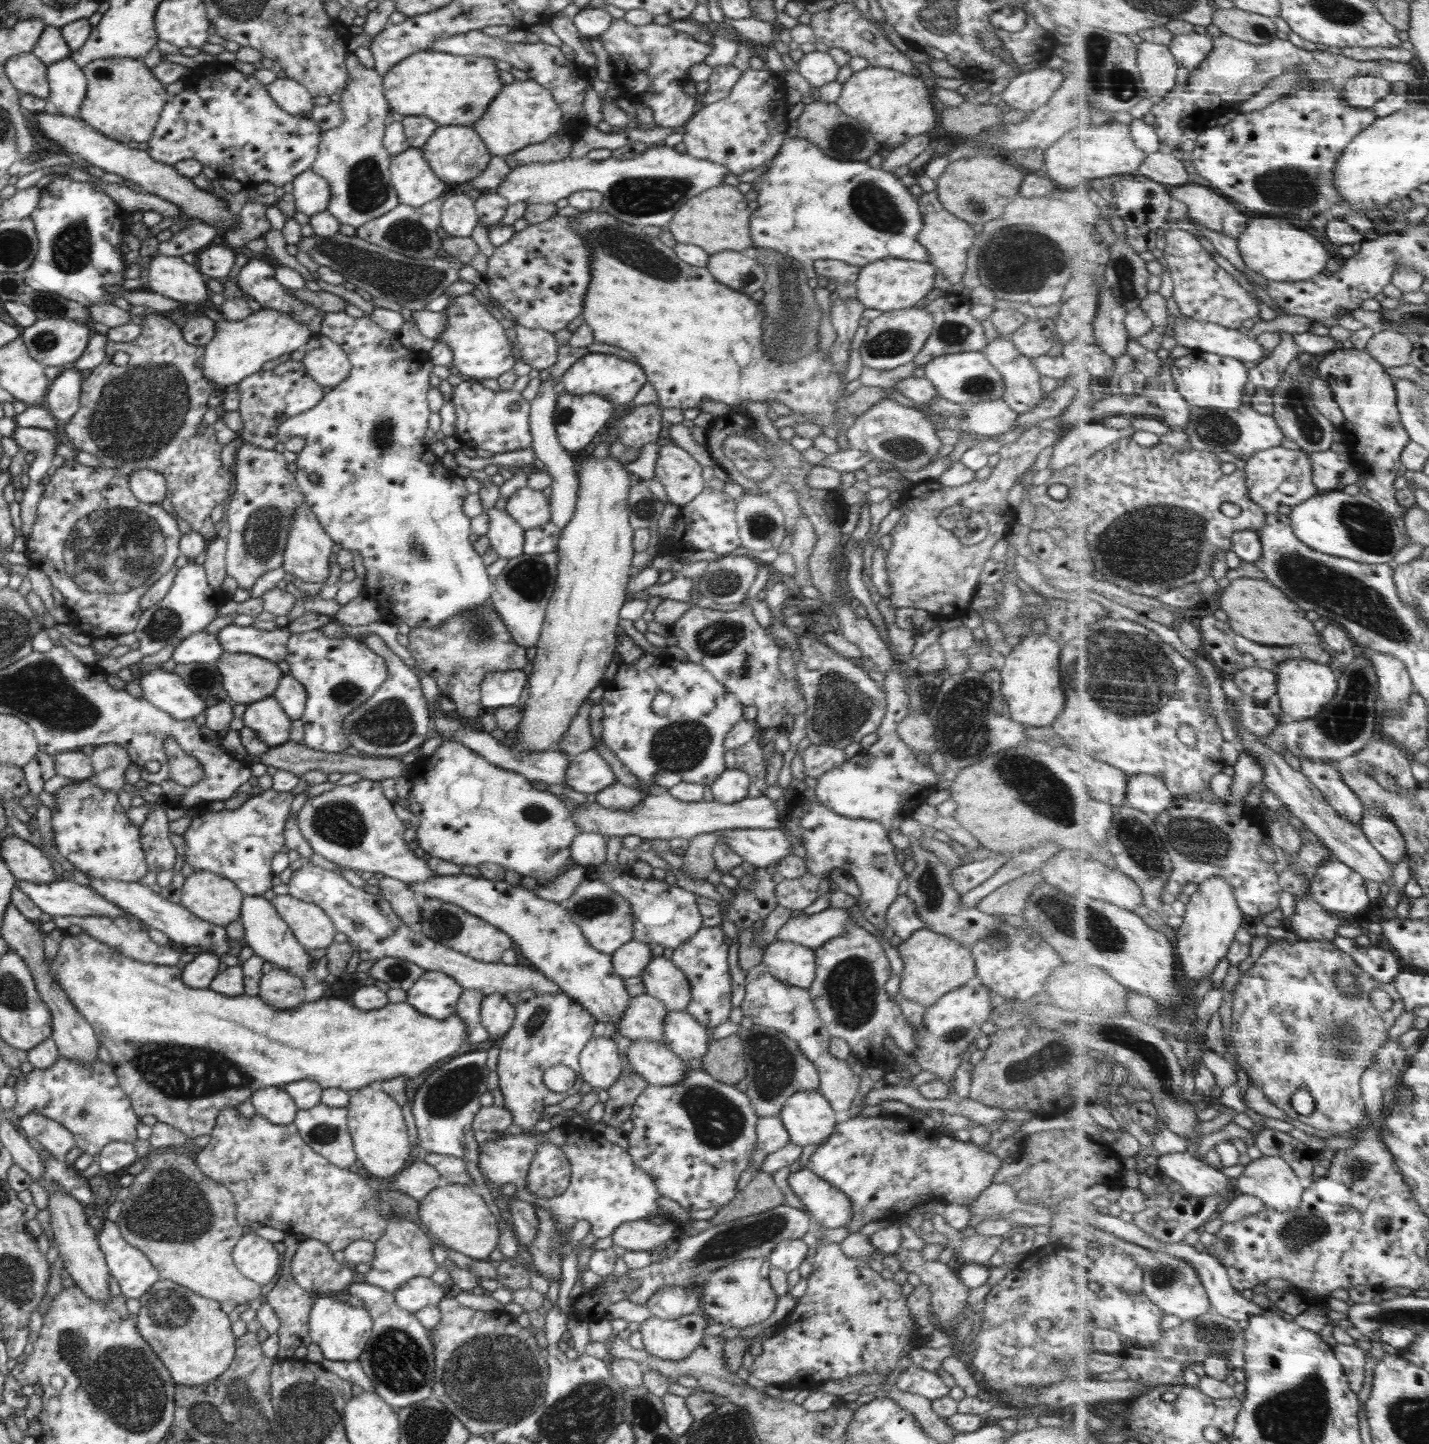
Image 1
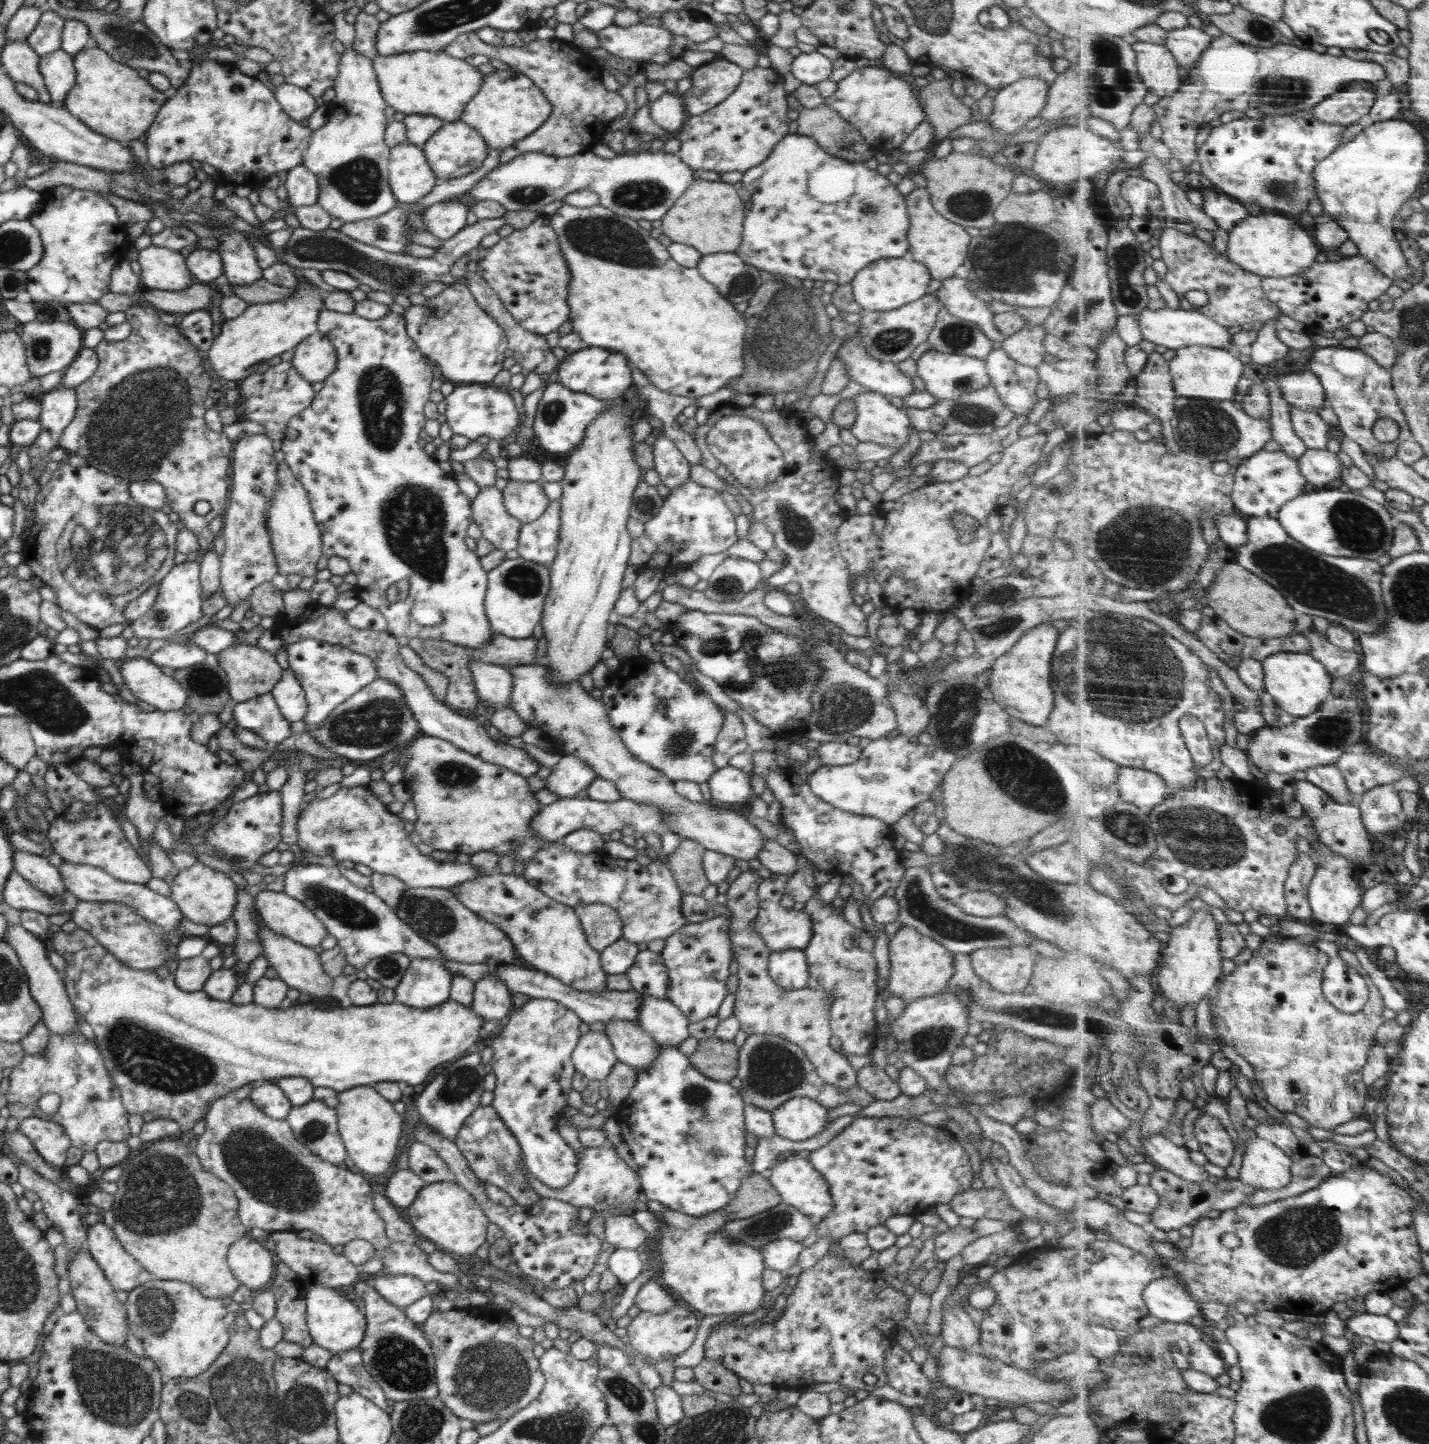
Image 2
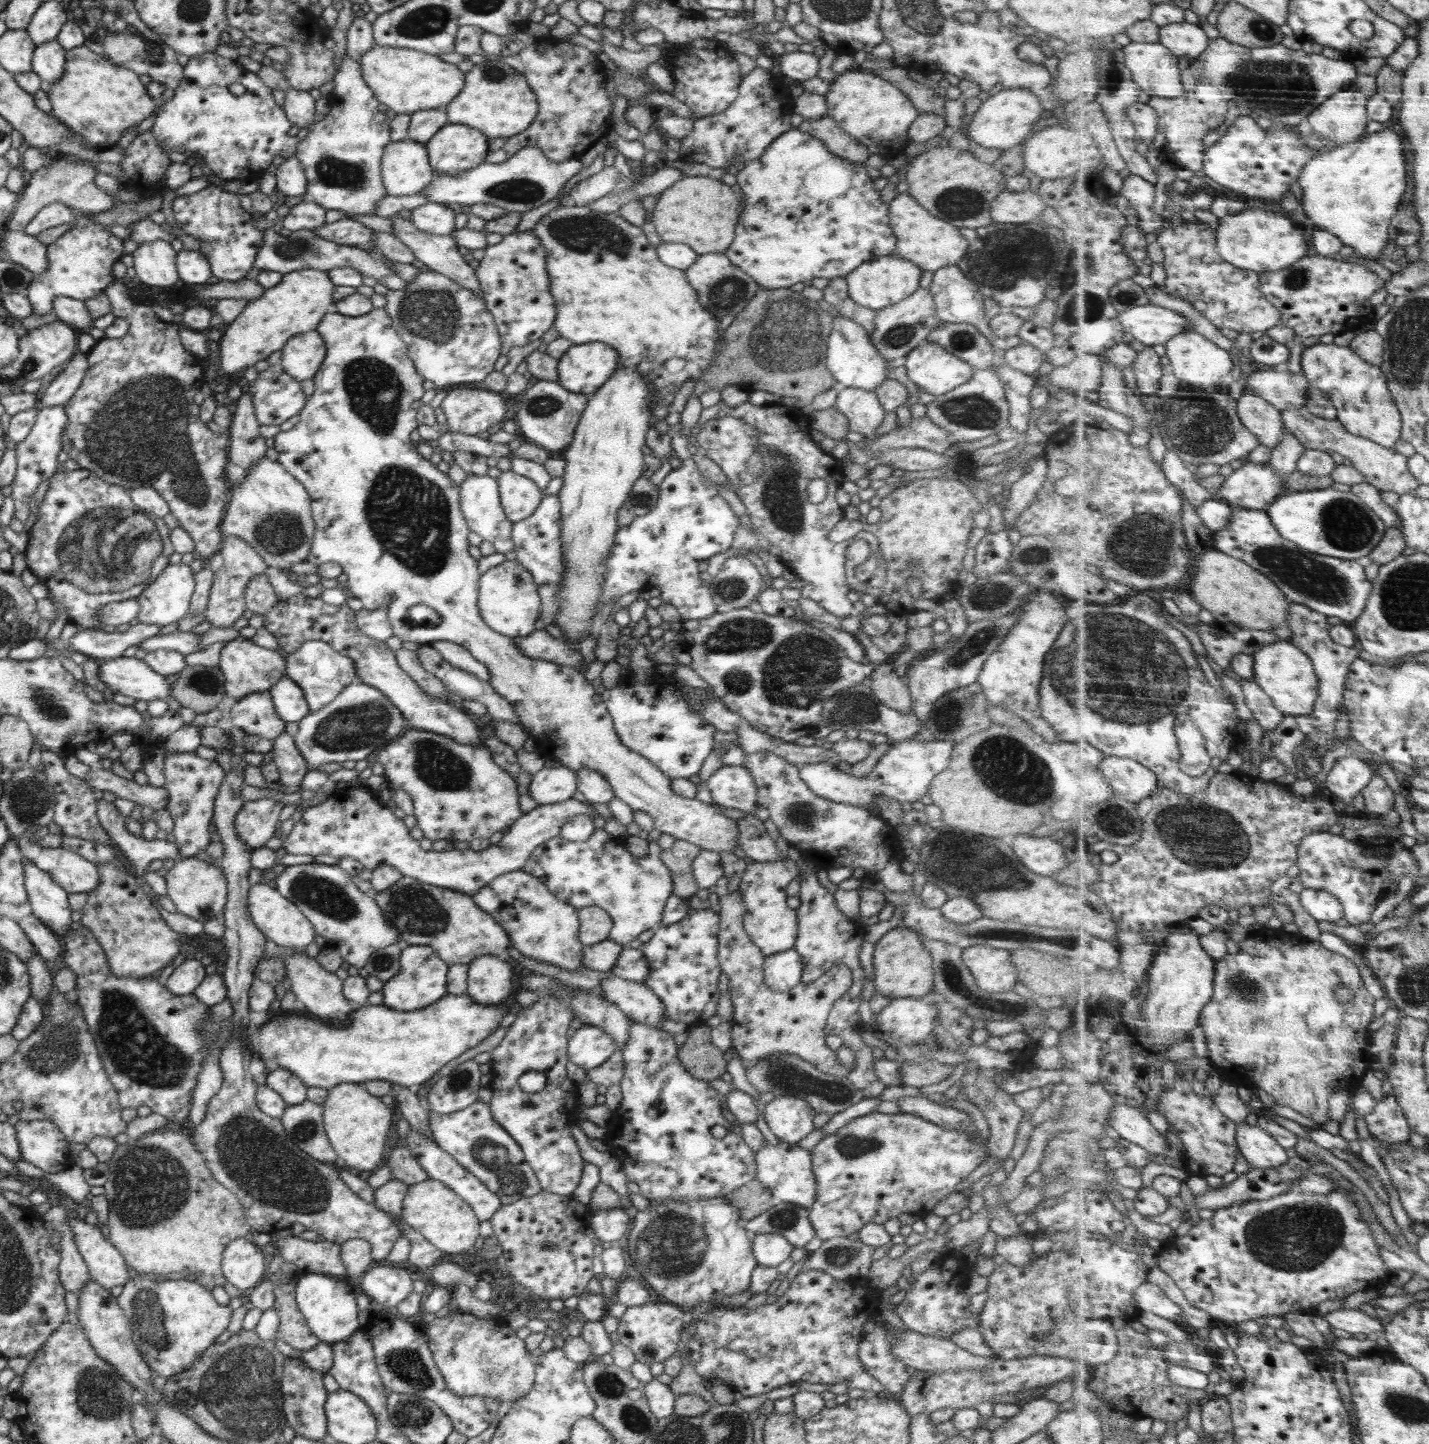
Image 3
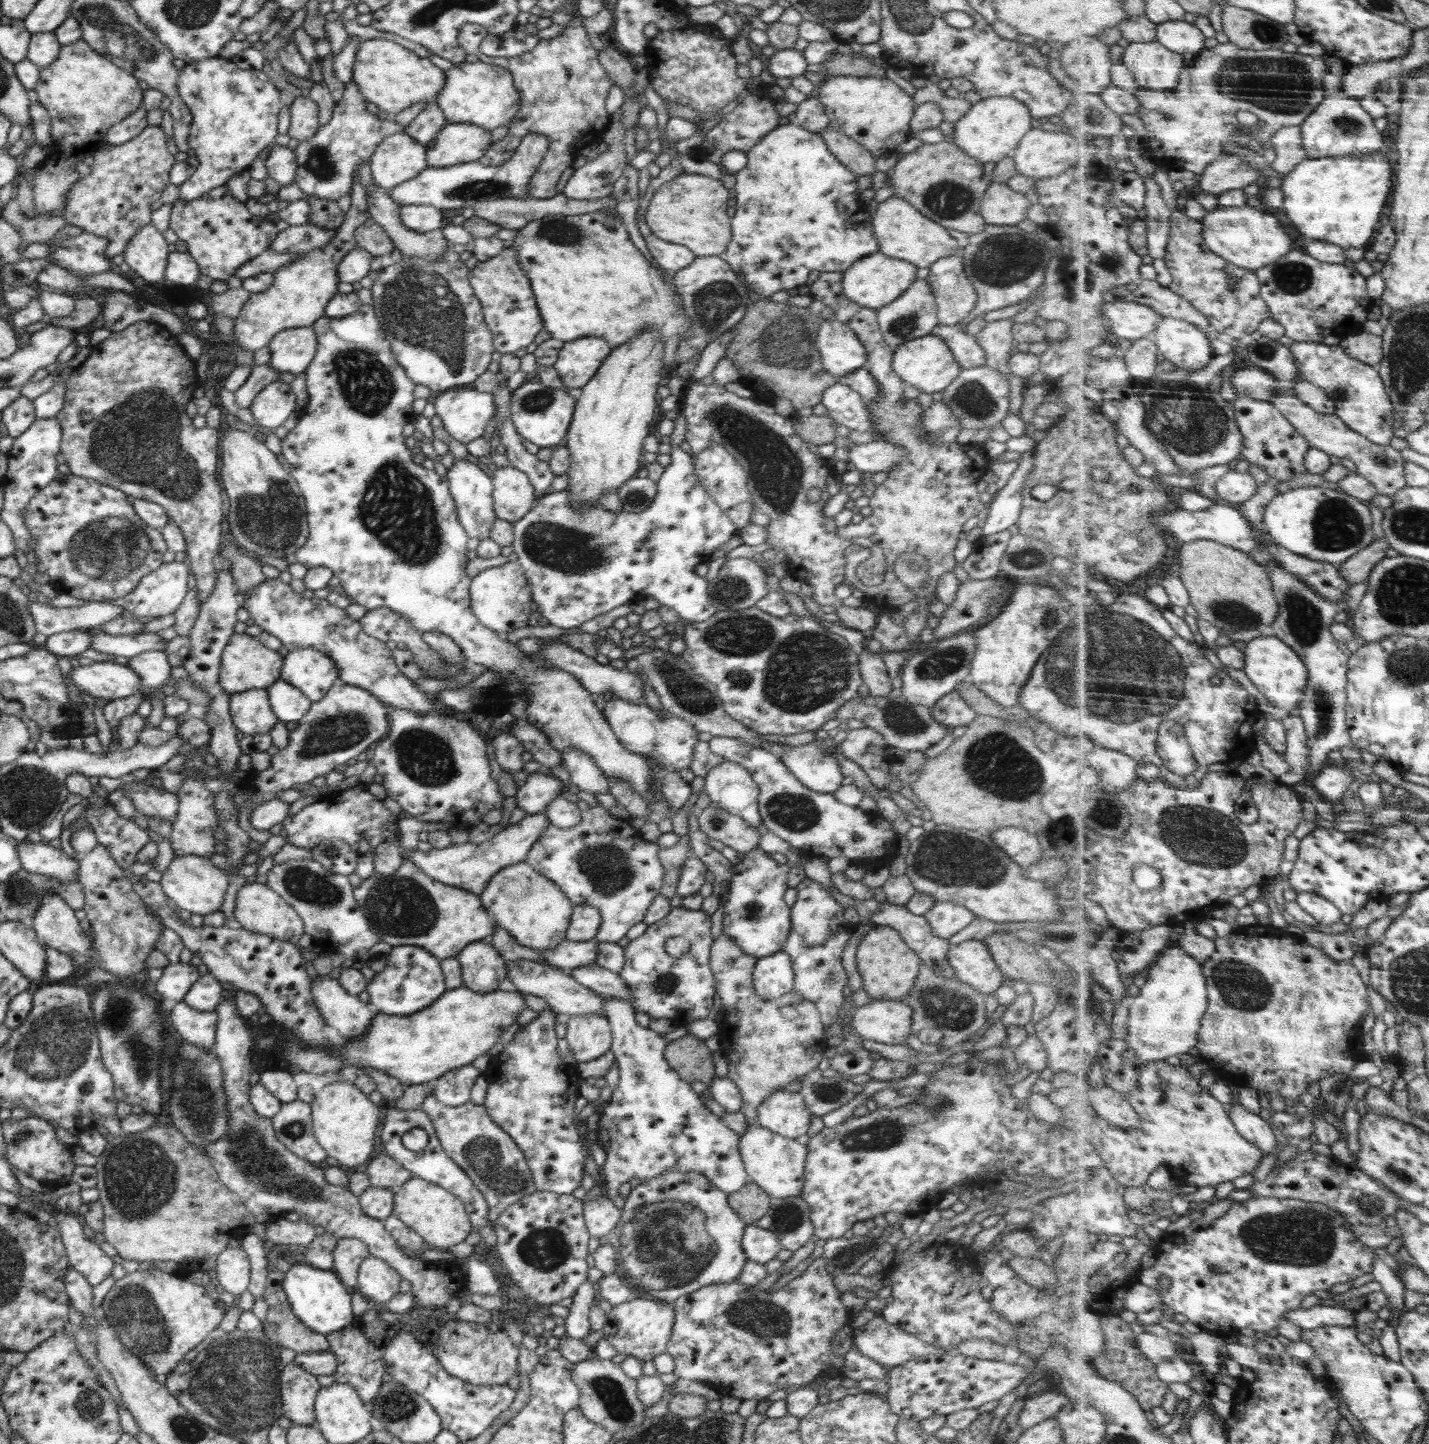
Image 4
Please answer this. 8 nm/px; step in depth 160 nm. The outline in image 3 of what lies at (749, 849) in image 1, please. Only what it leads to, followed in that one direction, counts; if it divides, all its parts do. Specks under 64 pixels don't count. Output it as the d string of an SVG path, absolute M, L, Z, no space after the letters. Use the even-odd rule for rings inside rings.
M374 307L372 311L367 312L365 315L355 317L344 316L344 314L338 314L335 310L331 309L318 323L317 331L323 338L326 354L316 374L311 378L315 386L314 394L307 398L306 406L299 412L299 421L294 425L294 428L278 432L274 437L275 443L273 445L273 448L278 451L277 461L286 469L288 474L291 474L302 483L302 486L312 499L311 515L315 522L315 535L305 562L312 562L312 564L317 565L324 563L340 564L344 574L348 577L346 582L347 588L352 592L353 598L362 602L364 609L378 610L386 602L386 598L392 597L390 604L388 604L387 615L393 628L393 636L398 637L401 641L414 642L418 645L444 641L466 648L470 652L470 655L474 656L474 659L484 664L490 670L490 685L499 695L502 695L512 704L512 708L520 724L534 739L538 750L545 758L557 759L562 766L570 770L579 771L581 768L591 768L599 772L613 788L616 798L620 798L622 802L626 802L632 811L642 810L642 812L650 814L655 828L662 833L668 833L676 839L687 840L707 851L731 852L732 849L739 848L739 842L737 841L739 830L734 819L721 814L712 803L708 804L695 798L691 799L680 796L671 789L671 778L669 776L658 770L646 757L640 756L640 754L622 745L618 734L614 730L613 720L606 708L606 703L601 695L596 693L593 688L594 685L588 683L588 680L584 677L584 673L582 674L574 667L561 666L560 664L553 664L544 660L534 660L524 656L522 652L518 652L518 648L516 648L516 644L514 644L514 640L510 636L492 631L482 620L480 610L478 609L479 578L481 574L478 571L477 560L468 551L468 547L471 545L468 535L471 530L467 527L465 516L460 508L461 490L459 485L450 479L446 473L442 473L436 465L422 457L416 449L418 443L410 439L410 433L420 425L417 421L417 412L422 405L421 399L425 392L425 388L422 387L424 377L418 374L413 360L407 355L407 346L393 329L392 319L386 312L385 307ZM417 604L424 604L435 610L442 617L442 622L438 626L423 626L412 623L412 620L408 618L408 610Z

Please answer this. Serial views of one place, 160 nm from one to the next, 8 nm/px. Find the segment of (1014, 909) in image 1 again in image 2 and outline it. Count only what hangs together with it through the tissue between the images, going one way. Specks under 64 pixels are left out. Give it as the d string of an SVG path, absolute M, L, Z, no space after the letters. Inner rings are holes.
M966 891L955 900L955 903L964 914L972 916L1002 915L1006 906L1001 896L988 891Z

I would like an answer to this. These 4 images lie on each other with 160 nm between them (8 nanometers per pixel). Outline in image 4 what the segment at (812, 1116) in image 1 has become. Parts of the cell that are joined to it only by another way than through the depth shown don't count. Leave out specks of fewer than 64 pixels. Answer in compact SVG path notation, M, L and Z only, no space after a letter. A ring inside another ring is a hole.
M777 1091L758 1106L755 1123L785 1138L807 1134L811 1113L796 1092Z

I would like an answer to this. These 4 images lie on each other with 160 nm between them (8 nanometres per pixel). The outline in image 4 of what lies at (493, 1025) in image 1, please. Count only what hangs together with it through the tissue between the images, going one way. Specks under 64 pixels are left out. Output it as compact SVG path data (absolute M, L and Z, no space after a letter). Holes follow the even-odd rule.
M479 940L467 944L458 954L457 959L460 961L463 986L468 987L474 992L484 994L498 989L498 985L506 978L507 963L496 949L491 945L489 940Z

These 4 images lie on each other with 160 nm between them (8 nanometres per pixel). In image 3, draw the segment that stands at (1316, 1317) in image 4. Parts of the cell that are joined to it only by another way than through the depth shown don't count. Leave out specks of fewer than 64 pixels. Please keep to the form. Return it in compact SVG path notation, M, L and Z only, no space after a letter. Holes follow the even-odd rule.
M1338 1309L1325 1315L1326 1320L1334 1328L1341 1328L1355 1334L1370 1334L1370 1332L1386 1332L1386 1326L1382 1324L1382 1318L1373 1318L1360 1309Z

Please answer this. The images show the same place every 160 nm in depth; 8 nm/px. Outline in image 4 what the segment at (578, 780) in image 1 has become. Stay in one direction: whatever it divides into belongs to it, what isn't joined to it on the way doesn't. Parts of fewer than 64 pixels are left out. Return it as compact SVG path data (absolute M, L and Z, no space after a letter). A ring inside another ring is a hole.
M538 771L528 775L525 784L522 784L515 794L516 806L527 814L543 812L548 803L562 795L562 789L568 787L554 775L545 775Z

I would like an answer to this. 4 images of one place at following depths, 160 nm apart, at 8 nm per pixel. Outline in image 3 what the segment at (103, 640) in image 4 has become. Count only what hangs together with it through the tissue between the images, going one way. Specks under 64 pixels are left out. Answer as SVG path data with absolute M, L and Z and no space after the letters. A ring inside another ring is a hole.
M172 632L172 634L155 635L151 638L144 640L139 646L140 649L145 650L147 653L156 650L170 650L176 651L182 655L189 655L191 653L199 652L199 644L202 635L196 635L191 632Z

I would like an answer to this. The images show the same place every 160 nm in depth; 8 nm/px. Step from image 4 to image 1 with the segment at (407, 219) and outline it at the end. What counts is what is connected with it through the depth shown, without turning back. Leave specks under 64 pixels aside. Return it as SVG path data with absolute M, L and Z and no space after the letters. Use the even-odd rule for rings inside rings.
M458 194L444 200L440 224L450 236L470 236L478 221L475 199L472 198L472 194Z

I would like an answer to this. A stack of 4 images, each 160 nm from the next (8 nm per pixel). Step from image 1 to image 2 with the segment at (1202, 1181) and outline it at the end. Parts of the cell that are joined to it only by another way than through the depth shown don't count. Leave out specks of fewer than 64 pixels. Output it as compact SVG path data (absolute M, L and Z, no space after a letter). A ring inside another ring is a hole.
M1164 1134L1152 1135L1149 1139L1143 1142L1146 1153L1162 1168L1194 1182L1210 1178L1210 1172L1204 1166L1192 1162L1190 1149L1174 1144Z

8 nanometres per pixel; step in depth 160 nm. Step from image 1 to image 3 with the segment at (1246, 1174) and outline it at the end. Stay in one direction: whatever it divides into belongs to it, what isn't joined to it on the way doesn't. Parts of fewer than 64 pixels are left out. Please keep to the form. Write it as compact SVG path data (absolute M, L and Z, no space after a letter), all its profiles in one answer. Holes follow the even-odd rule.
M1239 1124L1238 1131L1241 1154L1252 1168L1272 1170L1278 1166L1286 1166L1290 1162L1293 1154L1259 1124Z

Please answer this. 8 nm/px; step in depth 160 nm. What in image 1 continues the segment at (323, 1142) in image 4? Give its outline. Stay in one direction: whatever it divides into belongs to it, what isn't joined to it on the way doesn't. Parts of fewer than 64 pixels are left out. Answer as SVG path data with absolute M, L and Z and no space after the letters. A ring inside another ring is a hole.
M370 1086L358 1089L350 1096L348 1126L354 1142L354 1153L370 1174L376 1177L392 1178L407 1166L411 1146L408 1141L408 1128L402 1114L402 1108L388 1094L374 1090Z

